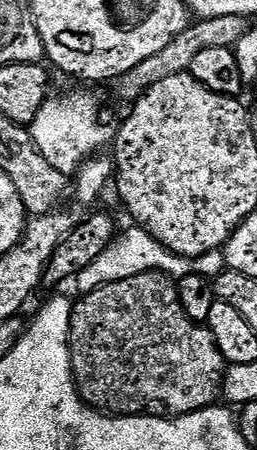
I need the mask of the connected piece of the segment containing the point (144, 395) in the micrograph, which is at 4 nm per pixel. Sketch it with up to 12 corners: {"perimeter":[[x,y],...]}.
{"perimeter":[[163,272],[83,295],[70,365],[87,408],[173,418],[228,367]]}

